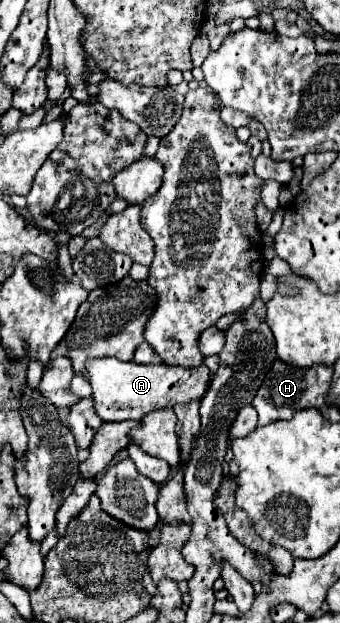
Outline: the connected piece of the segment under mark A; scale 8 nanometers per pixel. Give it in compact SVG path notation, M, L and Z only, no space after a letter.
M90 358L86 362L88 380L92 386L94 410L104 422L122 422L122 420L142 420L148 412L160 410L174 404L188 404L194 398L202 398L210 372L202 364L198 368L174 368L168 364L136 364L122 362L118 358Z

